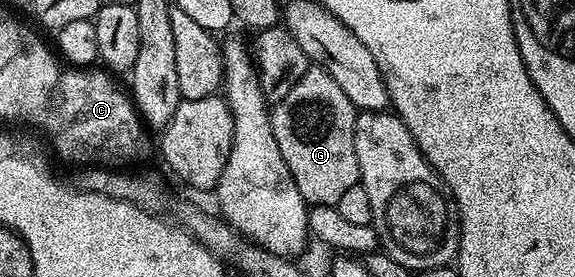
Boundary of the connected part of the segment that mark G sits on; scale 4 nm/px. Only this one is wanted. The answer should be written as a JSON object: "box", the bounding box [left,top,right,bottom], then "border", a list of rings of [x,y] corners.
{"box":[270,66,359,207],"border":[[[313,66],[302,81],[271,108],[270,114],[274,141],[278,141],[282,161],[286,161],[286,169],[290,169],[290,177],[294,177],[294,185],[298,185],[298,193],[302,193],[305,203],[334,207],[346,189],[359,184],[358,153],[354,153],[358,109],[350,97],[342,93],[342,85],[338,85],[330,73]]]}

